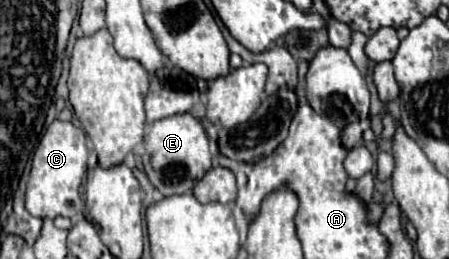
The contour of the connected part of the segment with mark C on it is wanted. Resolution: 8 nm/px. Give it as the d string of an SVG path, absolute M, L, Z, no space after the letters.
M55 119L45 135L41 137L33 163L31 163L31 177L27 183L27 193L25 193L25 207L31 215L35 217L75 217L83 209L83 199L81 199L81 181L87 173L87 147L85 147L85 133L77 129L73 123L65 123Z

